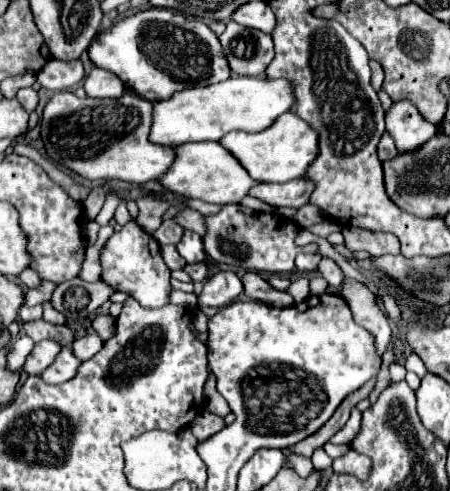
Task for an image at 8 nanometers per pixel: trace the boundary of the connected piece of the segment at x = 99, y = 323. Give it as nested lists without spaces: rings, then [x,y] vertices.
[[[110,314],[96,316],[96,318],[92,320],[92,326],[94,326],[94,330],[98,332],[98,336],[100,336],[102,340],[112,338],[114,332],[116,332],[116,320],[114,320]]]

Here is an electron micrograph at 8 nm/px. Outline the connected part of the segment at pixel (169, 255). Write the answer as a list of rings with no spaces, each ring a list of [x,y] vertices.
[[[166,246],[166,248],[162,248],[162,258],[164,258],[164,262],[166,262],[166,266],[168,266],[170,270],[182,270],[182,268],[186,266],[186,262],[184,262],[182,256],[178,254],[176,246]]]

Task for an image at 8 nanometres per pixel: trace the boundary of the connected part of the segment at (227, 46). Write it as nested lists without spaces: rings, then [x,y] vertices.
[[[228,22],[226,32],[220,36],[220,44],[228,58],[230,70],[238,76],[262,76],[266,66],[274,58],[272,36]]]

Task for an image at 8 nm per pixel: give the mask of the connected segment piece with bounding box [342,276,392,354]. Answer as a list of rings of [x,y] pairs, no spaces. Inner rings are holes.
[[[344,276],[342,298],[348,302],[354,314],[354,320],[376,336],[376,348],[380,354],[384,354],[386,348],[390,346],[392,330],[390,330],[390,322],[384,310],[380,308],[376,296],[362,282]]]

